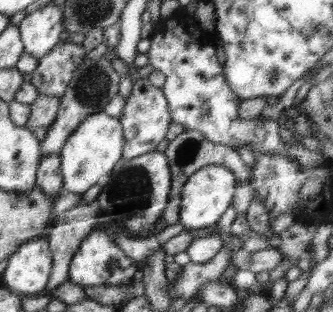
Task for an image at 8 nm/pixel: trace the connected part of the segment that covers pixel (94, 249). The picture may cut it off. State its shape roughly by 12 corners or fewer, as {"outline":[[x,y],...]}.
{"outline":[[95,230],[73,255],[69,280],[107,282],[113,267],[132,258]]}

